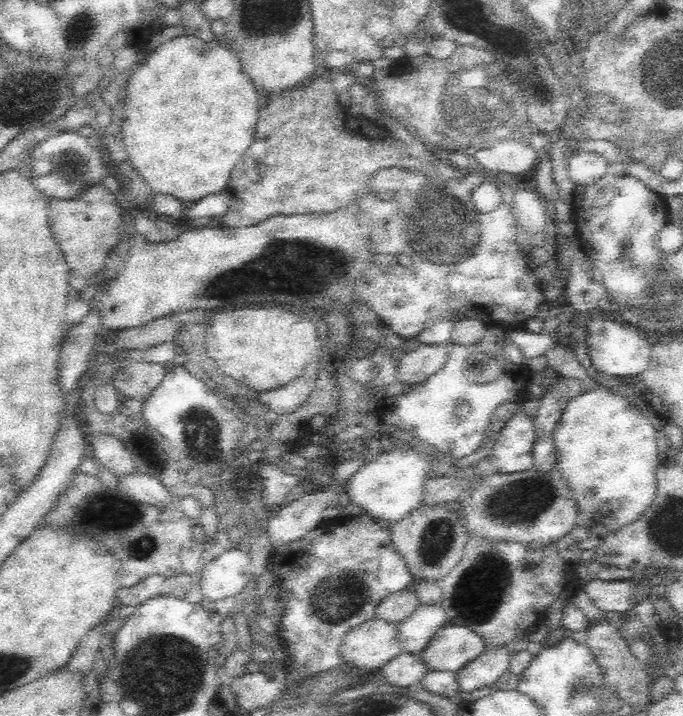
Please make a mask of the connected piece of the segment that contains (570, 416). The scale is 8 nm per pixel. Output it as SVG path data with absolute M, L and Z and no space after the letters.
M596 388L571 398L552 434L556 467L574 495L581 522L592 536L602 538L637 521L653 503L657 493L657 471L665 459L656 443L656 427L628 397Z

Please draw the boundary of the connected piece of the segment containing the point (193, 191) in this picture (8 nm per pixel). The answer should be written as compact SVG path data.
M184 34L172 39L168 38L164 43L158 43L153 51L148 51L146 62L138 64L129 73L129 79L124 87L122 137L128 160L138 173L136 177L140 180L141 186L145 186L146 190L153 192L153 194L171 194L177 200L190 200L190 202L196 202L208 194L216 194L228 186L230 172L232 172L234 164L242 158L242 154L250 148L250 144L254 140L254 126L256 126L258 110L260 110L258 92L256 92L254 84L248 80L248 76L242 72L239 56L216 42L206 42L194 36Z

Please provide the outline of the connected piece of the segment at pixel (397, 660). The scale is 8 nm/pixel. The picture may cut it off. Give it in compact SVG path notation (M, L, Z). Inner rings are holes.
M399 653L385 666L380 667L383 676L381 683L388 689L393 686L418 685L428 671L426 664L422 661L421 654Z

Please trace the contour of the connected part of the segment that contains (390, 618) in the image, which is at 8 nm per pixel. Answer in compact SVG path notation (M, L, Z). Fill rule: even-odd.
M414 588L401 590L384 598L375 610L375 616L385 622L400 624L421 606Z

